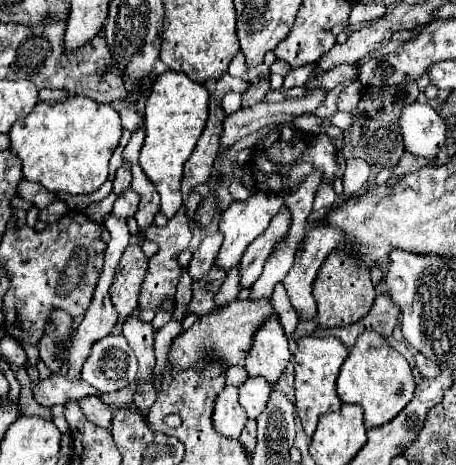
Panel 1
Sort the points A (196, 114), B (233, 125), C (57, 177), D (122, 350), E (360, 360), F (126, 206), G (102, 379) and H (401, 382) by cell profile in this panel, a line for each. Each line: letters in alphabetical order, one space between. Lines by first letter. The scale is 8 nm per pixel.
A
B
C
D G
E H
F

